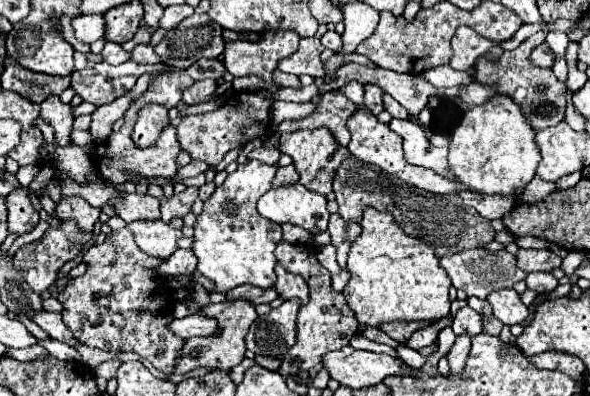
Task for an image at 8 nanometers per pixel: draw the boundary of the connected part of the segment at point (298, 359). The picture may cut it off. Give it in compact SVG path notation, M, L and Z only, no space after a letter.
M277 244L275 256L283 268L293 274L299 274L309 284L309 304L299 310L297 316L297 342L283 358L281 368L277 370L285 380L297 378L301 370L309 370L321 362L321 356L331 350L339 350L349 344L349 340L357 334L359 326L349 312L345 312L345 296L333 292L331 288L331 274L317 262L317 248L313 244Z

